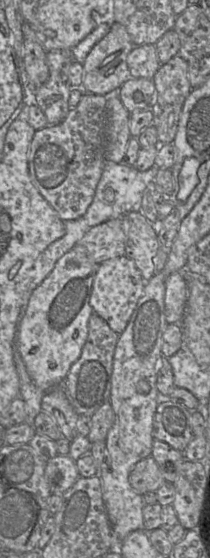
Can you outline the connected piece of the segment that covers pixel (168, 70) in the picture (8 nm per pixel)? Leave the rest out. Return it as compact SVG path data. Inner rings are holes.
M175 55L161 65L152 80L157 98L151 107L154 114L151 125L157 129L160 145L172 143L183 104L193 89L188 79L188 64L179 55Z

